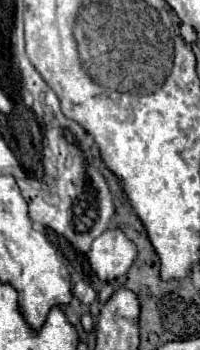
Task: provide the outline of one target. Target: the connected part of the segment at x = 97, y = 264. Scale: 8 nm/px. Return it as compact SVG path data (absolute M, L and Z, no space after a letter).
M120 229L104 231L100 237L94 239L88 251L92 271L104 283L126 275L134 259L136 259L136 245Z

